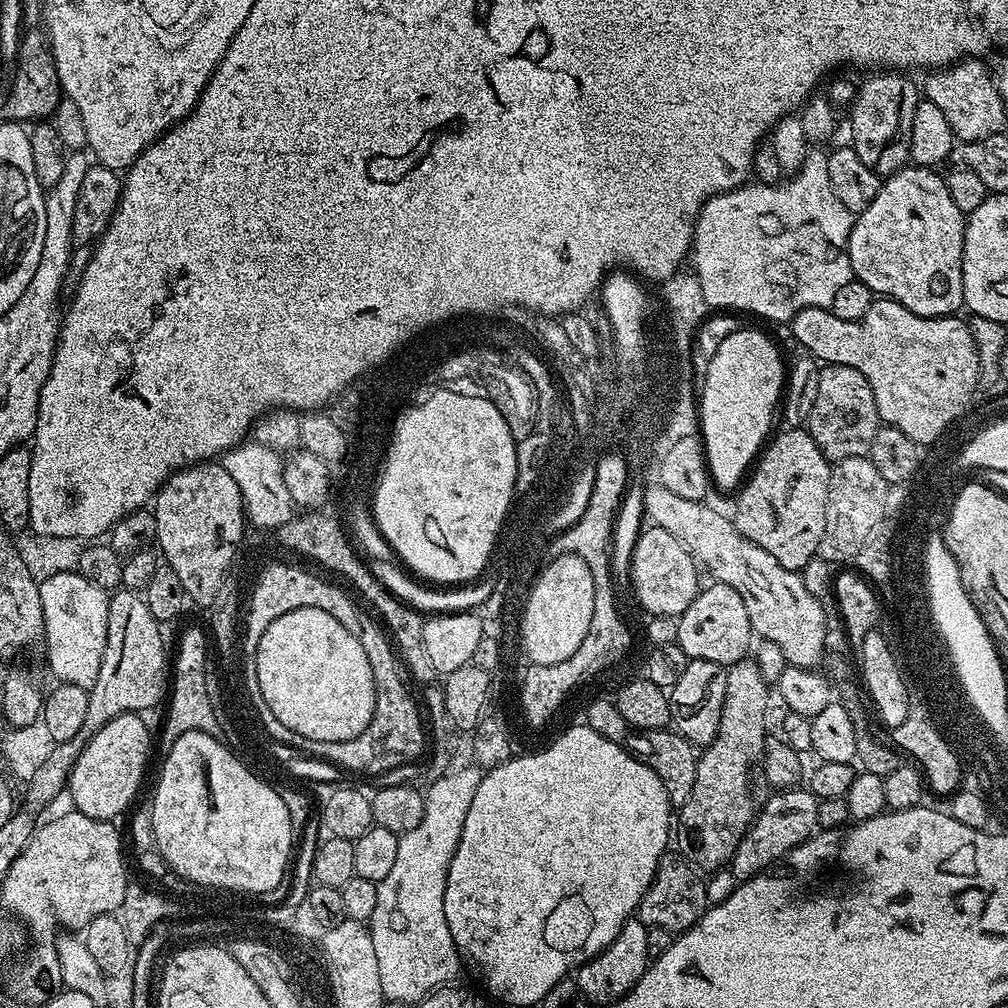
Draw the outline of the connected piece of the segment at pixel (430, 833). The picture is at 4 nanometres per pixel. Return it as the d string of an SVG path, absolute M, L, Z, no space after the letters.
M451 770L444 772L443 775L437 775L432 781L433 784L429 786L428 790L423 793L424 797L424 813L422 820L414 829L403 833L398 842L398 855L394 858L394 866L390 869L390 874L386 874L386 878L377 883L378 902L374 905L374 914L370 921L370 931L372 933L372 941L374 942L374 954L378 957L378 978L382 978L382 990L385 997L389 1001L397 1000L400 1004L412 1004L424 999L430 992L435 992L437 988L447 985L462 969L462 961L459 952L454 946L454 938L450 934L450 926L446 922L446 906L444 905L444 895L446 894L446 878L450 870L450 862L456 853L456 847L462 836L462 826L466 822L466 814L468 813L468 803L476 795L477 788L472 785L472 776L456 776Z

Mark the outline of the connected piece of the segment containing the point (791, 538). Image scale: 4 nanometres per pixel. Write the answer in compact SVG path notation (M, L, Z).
M785 427L783 431L777 436L775 433L767 441L762 455L755 461L750 475L743 481L739 489L740 497L736 500L734 521L737 530L746 539L766 550L766 553L776 558L786 570L800 572L806 562L810 562L813 556L819 553L822 534L826 530L826 498L830 490L832 464L824 457L822 450L818 450L818 442L814 442L807 427Z

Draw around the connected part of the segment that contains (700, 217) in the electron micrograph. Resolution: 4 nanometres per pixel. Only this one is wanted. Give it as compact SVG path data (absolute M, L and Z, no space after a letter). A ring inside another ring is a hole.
M809 151L804 164L786 180L785 184L776 185L745 182L731 192L711 196L696 216L690 252L698 254L696 268L705 277L704 293L722 310L753 312L756 316L767 310L768 260L780 260L776 264L780 289L773 294L772 300L787 314L795 314L803 308L831 309L836 291L854 278L848 253L854 214L838 202L834 189L830 187L828 152Z

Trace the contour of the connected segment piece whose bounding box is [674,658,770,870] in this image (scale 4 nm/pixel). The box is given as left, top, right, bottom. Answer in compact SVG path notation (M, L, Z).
M745 658L727 665L728 673L726 674L726 698L722 702L722 718L718 722L718 734L710 741L706 747L699 753L696 761L696 773L694 774L694 790L690 790L690 798L686 798L684 804L679 805L680 821L674 824L674 844L677 844L679 855L683 856L689 864L697 869L719 870L729 863L734 854L734 850L738 850L738 842L742 842L742 838L748 832L748 827L752 825L752 821L756 819L757 814L764 809L770 795L770 785L766 778L766 770L764 769L764 752L768 748L770 733L768 733L768 692L770 685L762 678L762 670L758 670L755 659Z

